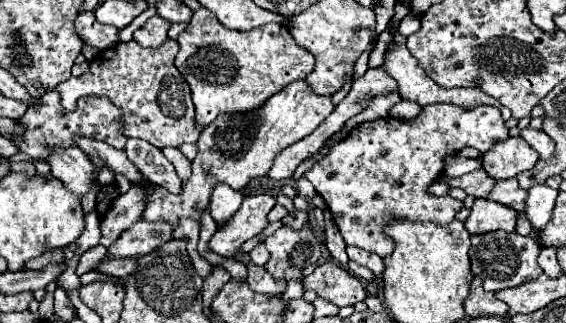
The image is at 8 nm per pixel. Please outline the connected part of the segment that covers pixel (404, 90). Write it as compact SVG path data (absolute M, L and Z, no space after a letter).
M392 31L392 49L386 51L386 57L384 57L384 63L382 67L388 71L388 75L396 81L398 85L398 93L402 99L408 99L408 101L416 101L420 107L426 107L426 105L432 105L432 103L452 103L452 105L460 105L460 107L478 107L478 105L496 105L500 108L502 105L498 99L486 95L484 91L480 89L444 89L440 85L436 85L426 73L422 67L418 67L416 59L410 55L408 47L406 47L406 37L402 37L396 31Z

